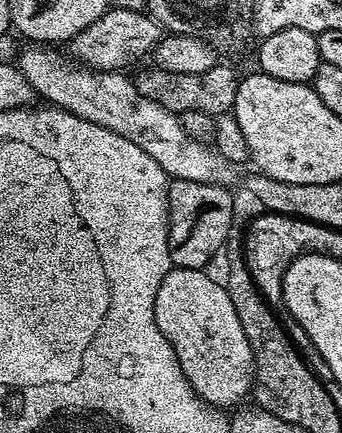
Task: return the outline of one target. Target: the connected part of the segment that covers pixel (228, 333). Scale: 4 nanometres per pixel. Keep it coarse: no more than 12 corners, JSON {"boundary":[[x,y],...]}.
{"boundary":[[171,269],[154,315],[195,394],[234,398],[222,378],[250,345],[209,273]]}

